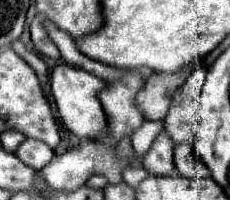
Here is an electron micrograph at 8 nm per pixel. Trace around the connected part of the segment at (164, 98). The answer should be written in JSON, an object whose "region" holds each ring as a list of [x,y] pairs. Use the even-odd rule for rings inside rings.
{"region":[[[189,70],[177,74],[155,74],[145,82],[145,88],[139,92],[137,102],[147,120],[165,120],[173,94],[189,78]]]}

